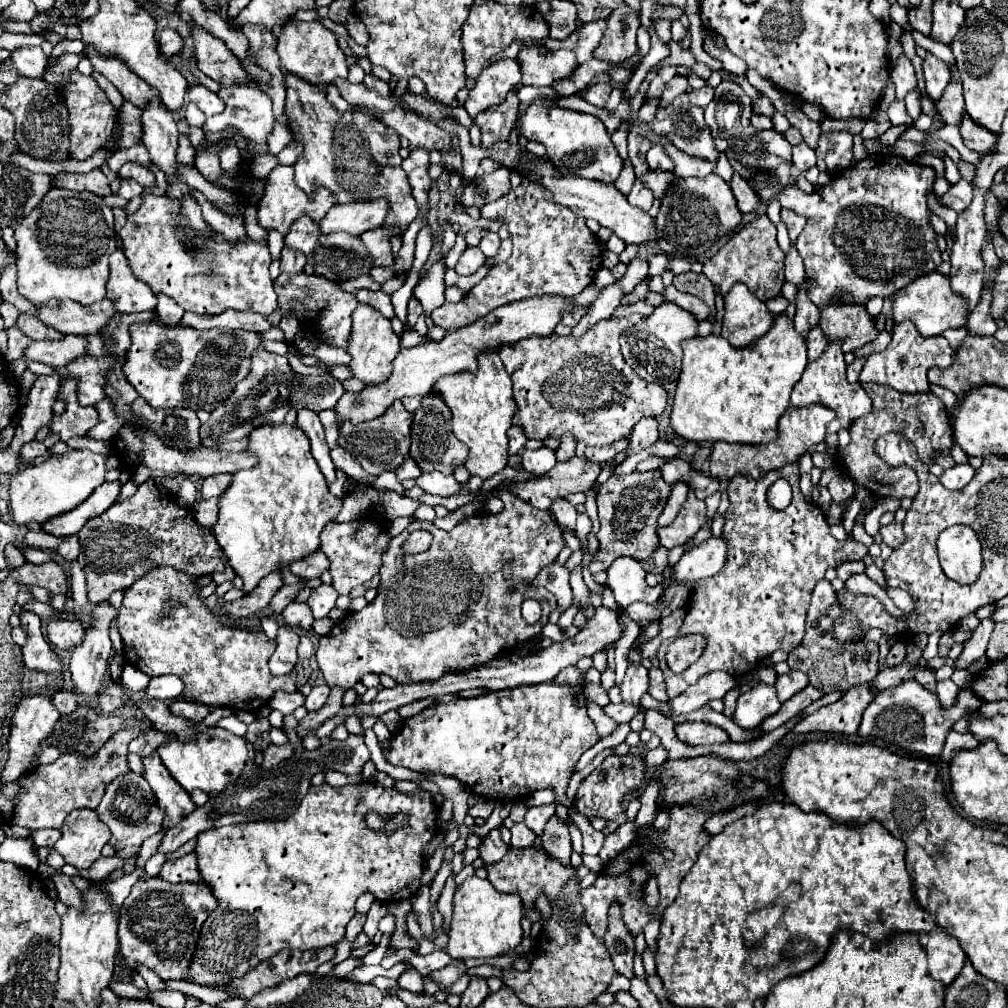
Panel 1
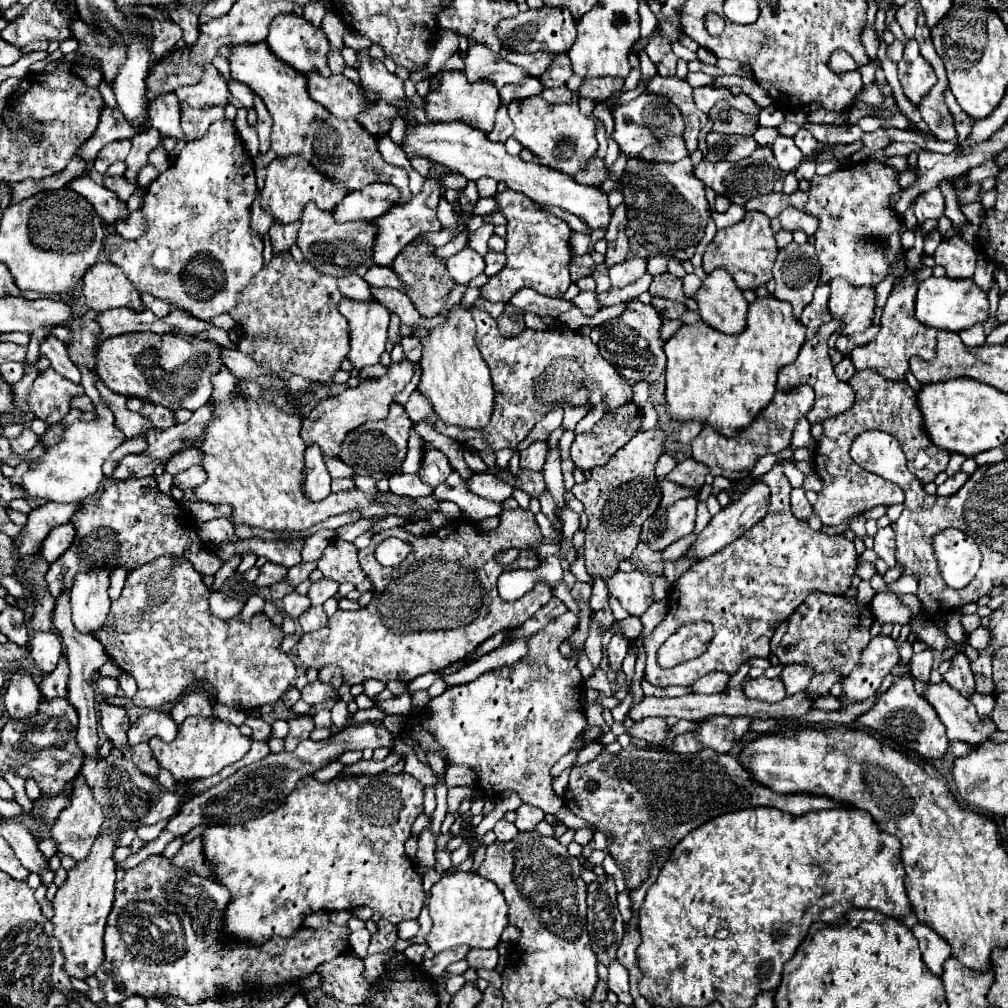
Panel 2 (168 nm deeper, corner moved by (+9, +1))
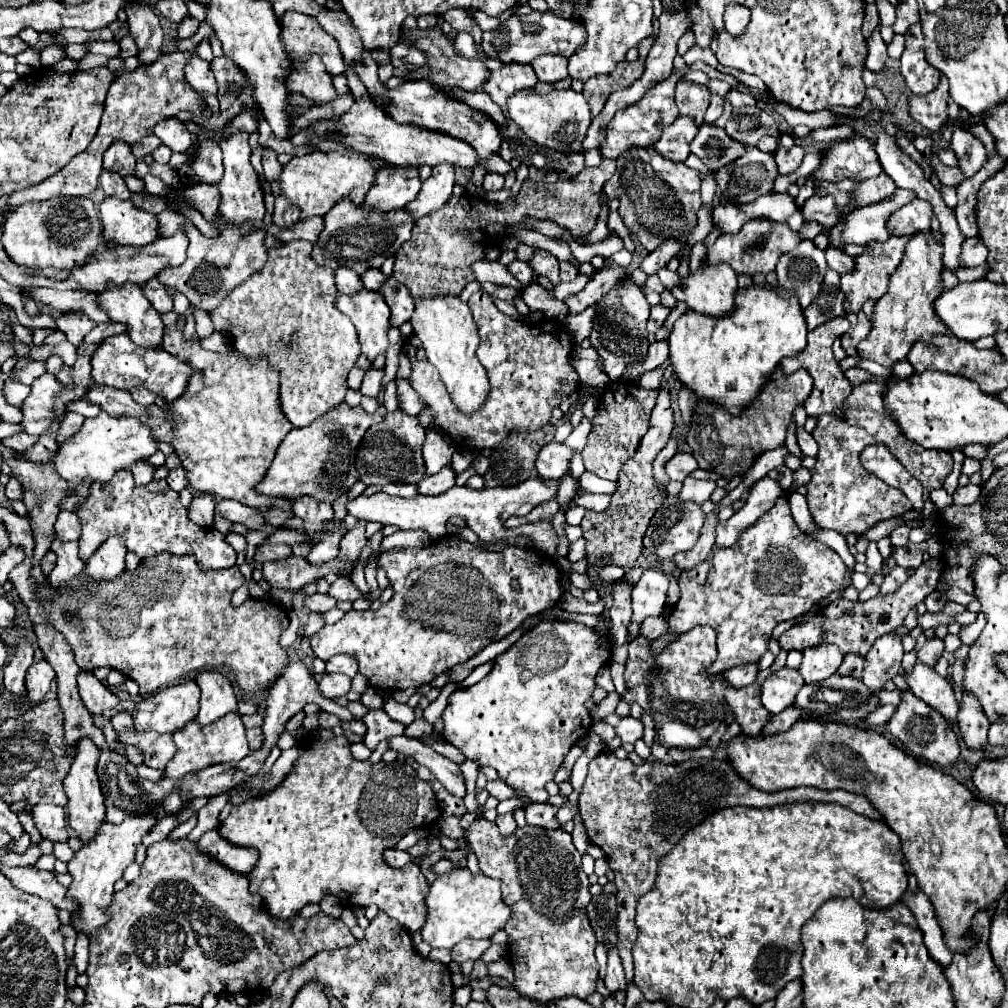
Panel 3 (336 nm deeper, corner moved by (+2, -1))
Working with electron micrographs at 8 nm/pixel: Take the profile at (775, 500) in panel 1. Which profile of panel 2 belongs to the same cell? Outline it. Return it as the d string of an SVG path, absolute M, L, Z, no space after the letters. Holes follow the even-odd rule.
M760 480L752 482L752 484L740 494L740 498L736 498L736 500L730 502L726 508L722 508L716 516L712 516L712 520L708 522L708 526L698 534L698 540L696 540L696 544L690 548L688 554L694 556L694 558L698 558L698 560L702 560L702 558L708 558L710 554L722 550L726 544L734 542L734 540L740 538L746 530L750 530L756 522L760 522L760 520L766 516L768 506L770 506L770 490L768 490L768 486L766 486L764 482L760 482Z

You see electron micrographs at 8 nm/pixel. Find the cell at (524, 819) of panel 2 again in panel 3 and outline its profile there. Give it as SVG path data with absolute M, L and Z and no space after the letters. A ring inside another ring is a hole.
M527 804L525 806L525 818L527 818L527 824L531 826L559 828L555 816L557 816L557 806L553 804Z

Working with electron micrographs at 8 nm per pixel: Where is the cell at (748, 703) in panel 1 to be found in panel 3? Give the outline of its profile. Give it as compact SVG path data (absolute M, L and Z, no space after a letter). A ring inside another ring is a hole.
M783 668L773 672L761 686L761 702L771 714L779 714L795 704L795 696L803 684L805 682L797 670Z

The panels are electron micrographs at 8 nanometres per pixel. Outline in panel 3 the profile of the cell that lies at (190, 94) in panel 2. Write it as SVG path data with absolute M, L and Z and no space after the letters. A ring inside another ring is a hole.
M193 56L191 64L187 64L187 68L185 68L185 76L187 76L187 82L197 92L203 92L209 96L217 94L217 82L215 82L215 76L211 72L211 64L207 60Z

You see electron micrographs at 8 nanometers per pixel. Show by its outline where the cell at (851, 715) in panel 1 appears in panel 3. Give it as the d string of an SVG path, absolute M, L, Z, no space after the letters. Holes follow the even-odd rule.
M893 632L879 636L871 646L871 652L867 652L865 656L865 670L861 678L863 684L871 692L877 692L879 688L883 688L887 680L899 674L903 654L905 652L901 646L901 636Z

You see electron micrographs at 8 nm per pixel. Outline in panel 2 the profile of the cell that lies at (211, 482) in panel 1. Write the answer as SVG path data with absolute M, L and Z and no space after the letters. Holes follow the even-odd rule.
M192 466L180 474L174 476L174 486L178 486L180 490L194 490L198 484L202 484L206 480L206 472L202 466Z

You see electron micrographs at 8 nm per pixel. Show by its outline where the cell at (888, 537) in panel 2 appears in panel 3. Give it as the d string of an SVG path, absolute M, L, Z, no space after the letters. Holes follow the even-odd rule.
M893 546L893 550L891 550L891 556L895 558L895 562L897 562L897 566L903 566L903 568L911 568L911 566L919 566L923 560L921 560L921 552L917 550L917 552L911 552L911 548L909 546Z

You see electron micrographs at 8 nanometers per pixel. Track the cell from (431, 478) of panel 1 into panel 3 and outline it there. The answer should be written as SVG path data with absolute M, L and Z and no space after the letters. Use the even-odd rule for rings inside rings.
M387 484L387 488L383 488L383 492L391 494L391 496L401 496L401 498L419 496L417 484Z

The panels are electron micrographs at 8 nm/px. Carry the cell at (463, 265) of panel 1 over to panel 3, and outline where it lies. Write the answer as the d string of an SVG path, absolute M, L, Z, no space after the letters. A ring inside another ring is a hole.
M477 260L471 264L471 270L475 274L477 282L493 282L499 286L513 286L519 288L519 282L507 272L507 268L499 262L491 260Z

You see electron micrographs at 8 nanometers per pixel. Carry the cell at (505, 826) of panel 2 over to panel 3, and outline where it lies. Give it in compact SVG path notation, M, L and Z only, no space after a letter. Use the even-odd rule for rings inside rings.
M507 812L503 816L497 816L495 824L497 824L499 832L503 832L503 836L511 836L517 830L517 824L515 824L515 818L513 818L511 812Z

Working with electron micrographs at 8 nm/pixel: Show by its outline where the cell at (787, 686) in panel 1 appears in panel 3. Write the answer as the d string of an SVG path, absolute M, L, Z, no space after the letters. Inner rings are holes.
M819 644L819 648L805 648L799 674L803 676L805 684L821 682L835 674L841 660L843 656L839 656L839 650L831 648L829 644Z

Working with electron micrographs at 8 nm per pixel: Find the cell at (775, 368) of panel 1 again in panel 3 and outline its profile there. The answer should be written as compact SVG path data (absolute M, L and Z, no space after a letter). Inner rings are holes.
M745 288L737 294L737 310L725 318L713 318L689 310L683 314L669 336L669 360L677 380L711 404L725 408L729 414L739 416L763 390L767 378L779 368L783 358L799 356L807 346L807 324L795 292L783 292L783 288Z

